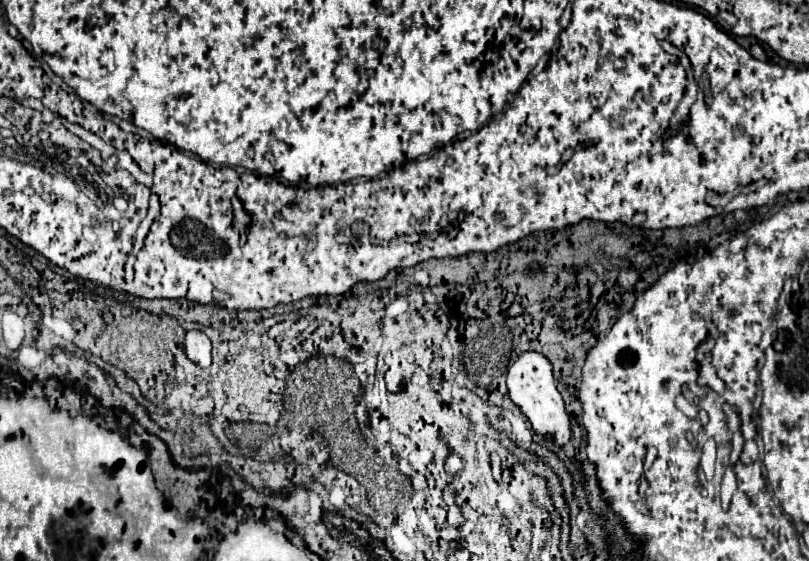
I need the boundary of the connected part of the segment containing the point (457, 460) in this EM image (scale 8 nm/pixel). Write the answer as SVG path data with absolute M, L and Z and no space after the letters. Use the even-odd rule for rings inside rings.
M448 450L448 456L446 456L446 460L444 460L444 470L450 474L450 476L458 476L460 474L460 470L464 468L464 462L462 462L462 458L456 454L456 452L452 452L452 450Z

